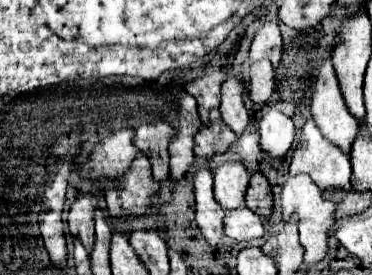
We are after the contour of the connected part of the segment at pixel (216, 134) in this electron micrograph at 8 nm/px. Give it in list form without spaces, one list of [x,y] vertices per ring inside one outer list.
[[[212,109],[208,123],[204,123],[196,135],[194,135],[194,153],[198,157],[212,157],[214,153],[224,153],[232,143],[236,135],[230,131],[230,127],[222,121],[220,111]]]

